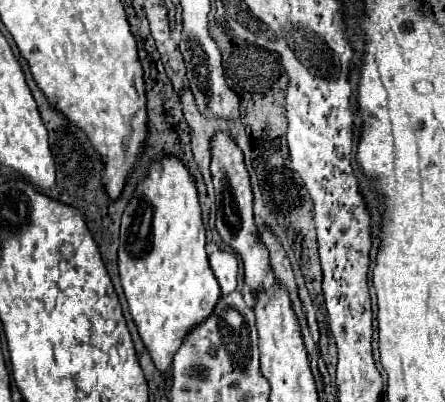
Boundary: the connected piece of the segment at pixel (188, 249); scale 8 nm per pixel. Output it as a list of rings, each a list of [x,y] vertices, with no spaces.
[[[177,158],[151,164],[147,178],[137,184],[137,192],[121,220],[117,266],[137,332],[155,368],[169,380],[173,354],[193,326],[213,314],[213,306],[221,298],[205,254],[205,228],[195,182]]]

